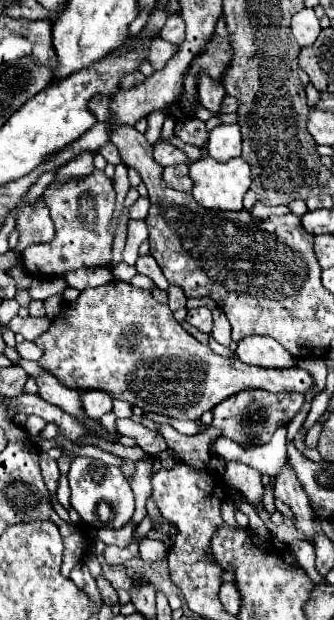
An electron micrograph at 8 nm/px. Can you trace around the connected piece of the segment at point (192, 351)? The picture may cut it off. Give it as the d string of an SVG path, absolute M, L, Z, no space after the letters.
M111 281L107 285L81 291L77 301L63 305L61 313L53 319L51 327L35 339L35 345L43 349L43 357L37 363L43 369L47 369L53 377L57 377L59 383L69 385L69 389L111 393L113 399L127 401L133 407L137 405L145 413L161 413L173 419L197 421L219 401L243 389L263 389L271 393L307 393L313 385L311 375L299 367L263 369L243 365L239 359L227 361L225 357L217 357L207 345L201 345L175 321L167 305L157 303L149 291L137 289L131 283L123 281Z

